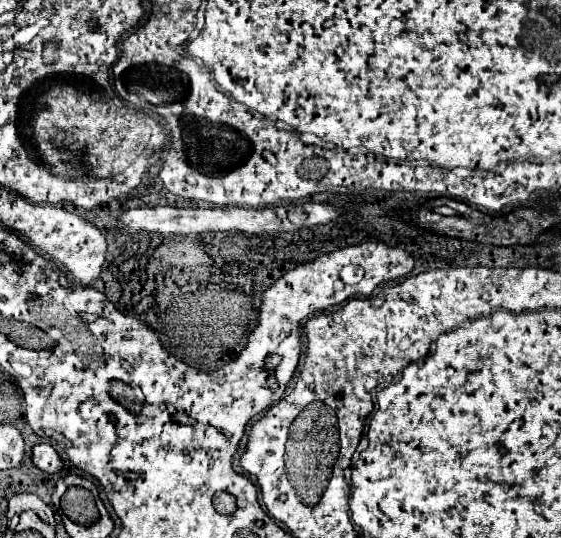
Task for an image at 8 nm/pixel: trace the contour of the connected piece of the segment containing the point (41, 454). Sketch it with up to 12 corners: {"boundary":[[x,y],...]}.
{"boundary":[[47,443],[33,447],[33,463],[45,473],[61,473],[63,461]]}

